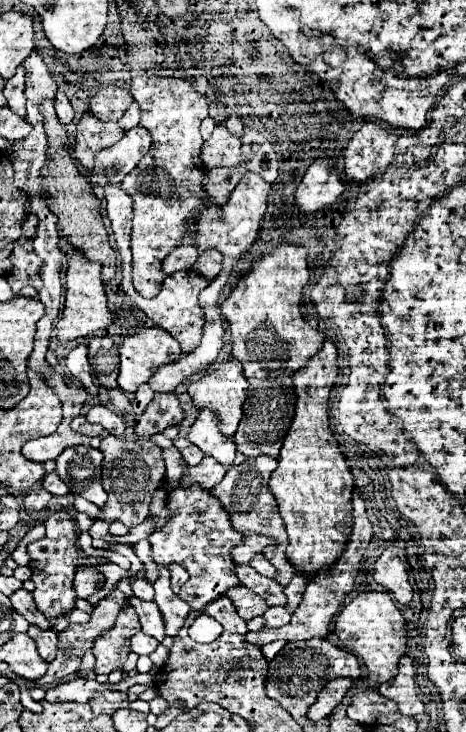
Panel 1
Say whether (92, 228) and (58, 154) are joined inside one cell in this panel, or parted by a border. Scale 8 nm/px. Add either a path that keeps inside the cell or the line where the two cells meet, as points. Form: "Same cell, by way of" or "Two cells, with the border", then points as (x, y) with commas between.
Same cell, by way of (68, 192)

